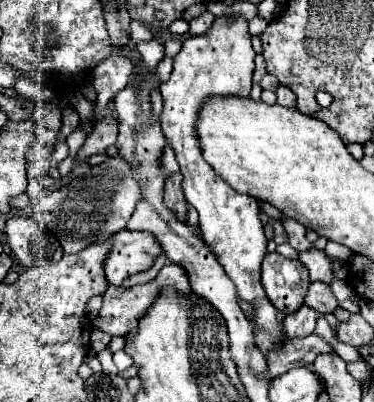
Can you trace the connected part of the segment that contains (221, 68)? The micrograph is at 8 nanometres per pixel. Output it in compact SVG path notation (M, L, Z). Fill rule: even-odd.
M216 17L210 31L198 37L188 37L174 57L174 69L168 83L160 85L164 109L160 113L162 133L168 145L174 149L180 173L184 175L182 191L186 201L196 207L200 215L200 229L204 241L210 245L218 263L224 267L226 275L234 281L238 297L252 305L254 309L254 337L256 345L266 355L278 349L276 341L282 337L278 309L268 301L260 283L260 265L266 255L266 237L262 231L262 221L258 217L258 201L250 195L234 191L214 169L202 159L202 151L196 139L196 119L202 101L208 95L238 95L248 97L252 87L254 71L254 49L250 43L248 21L244 17Z

